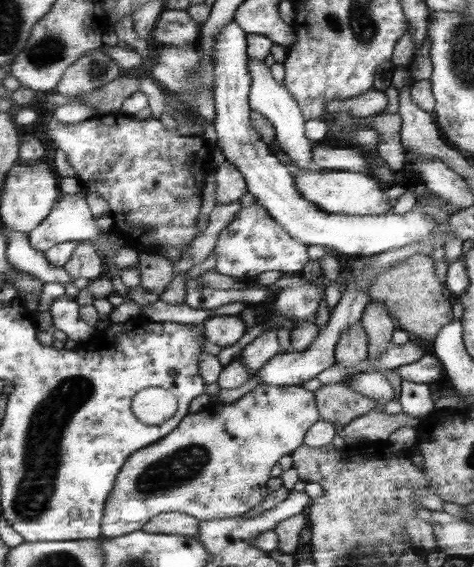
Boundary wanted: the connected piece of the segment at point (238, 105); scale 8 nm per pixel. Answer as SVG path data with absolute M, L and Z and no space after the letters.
M231 20L225 24L219 34L215 36L215 46L211 50L211 59L213 60L213 103L215 108L215 117L213 118L214 132L216 140L213 147L218 148L224 155L226 161L239 169L239 173L246 184L246 191L251 194L255 202L267 211L267 214L284 228L294 240L303 243L305 246L323 246L328 248L334 254L342 254L347 257L356 258L360 256L374 257L381 253L388 253L388 250L402 249L404 246L414 245L414 243L424 243L430 241L433 237L432 231L438 227L438 222L418 212L418 210L408 210L404 214L393 214L391 211L380 216L347 216L342 214L327 214L326 211L320 211L312 202L308 202L296 191L294 187L294 178L291 176L291 170L288 166L282 165L269 149L267 143L259 138L259 133L251 125L250 104L247 102L247 94L251 88L251 78L247 71L247 35L245 32Z

